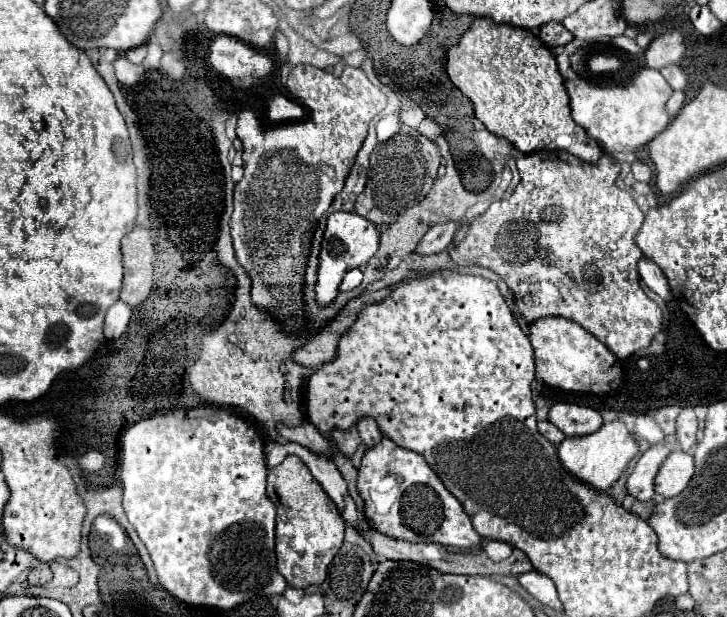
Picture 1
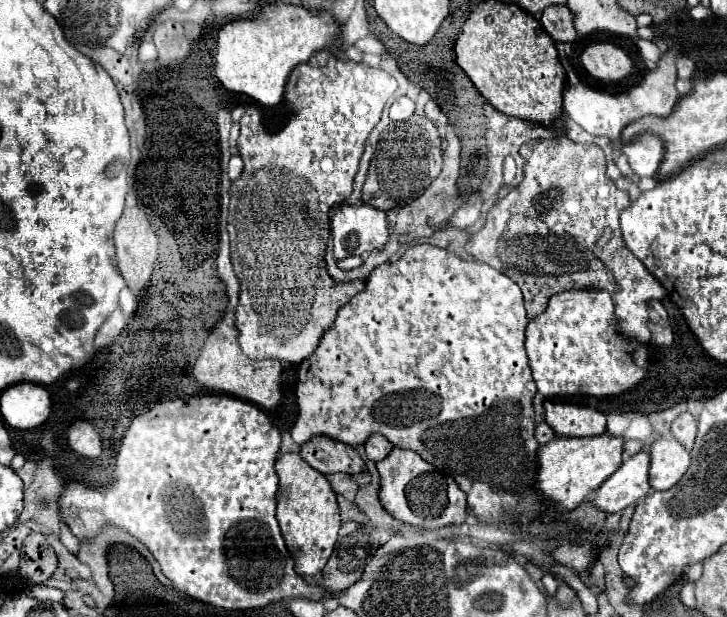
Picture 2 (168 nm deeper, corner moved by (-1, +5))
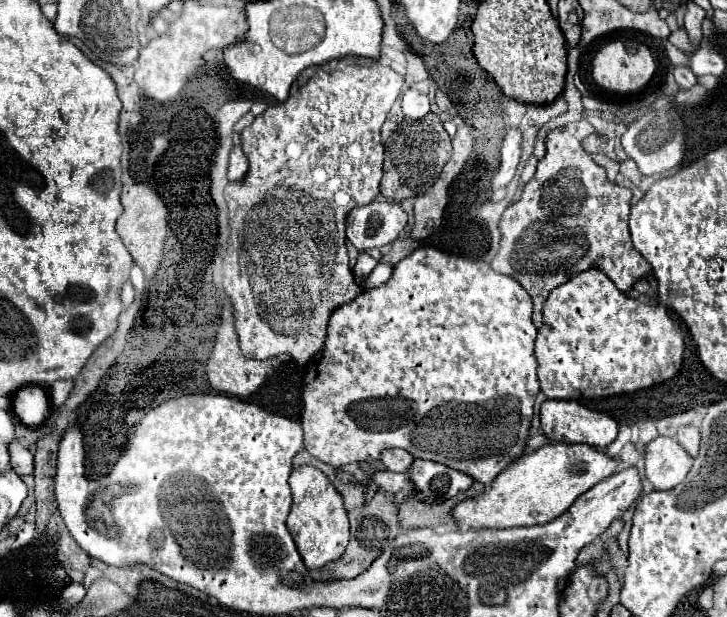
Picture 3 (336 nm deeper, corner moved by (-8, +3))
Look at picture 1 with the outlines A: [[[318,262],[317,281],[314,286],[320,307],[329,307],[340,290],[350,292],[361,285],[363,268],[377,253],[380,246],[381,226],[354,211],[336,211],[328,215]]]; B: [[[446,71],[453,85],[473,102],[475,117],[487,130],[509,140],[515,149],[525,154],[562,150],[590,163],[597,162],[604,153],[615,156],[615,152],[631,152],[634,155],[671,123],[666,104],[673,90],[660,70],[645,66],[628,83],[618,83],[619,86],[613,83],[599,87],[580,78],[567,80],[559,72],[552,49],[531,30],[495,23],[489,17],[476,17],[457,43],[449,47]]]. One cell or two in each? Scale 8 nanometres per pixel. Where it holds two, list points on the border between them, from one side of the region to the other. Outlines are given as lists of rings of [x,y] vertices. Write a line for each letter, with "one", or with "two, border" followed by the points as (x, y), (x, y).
A: two, border (362, 268), (352, 267), (340, 280), (338, 284), (339, 290)
B: two, border (564, 79), (563, 84), (569, 100), (570, 117), (584, 129), (604, 152)

